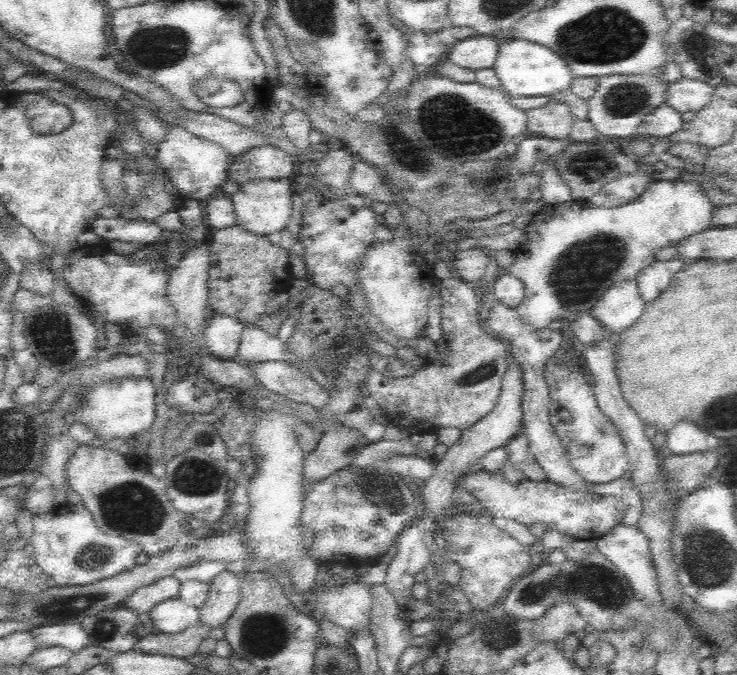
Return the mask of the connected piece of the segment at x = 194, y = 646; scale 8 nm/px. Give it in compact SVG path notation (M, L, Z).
M200 620L180 634L150 634L136 642L132 652L138 654L160 654L160 656L174 656L174 658L194 658L200 650L200 644L208 638L212 628L204 626Z

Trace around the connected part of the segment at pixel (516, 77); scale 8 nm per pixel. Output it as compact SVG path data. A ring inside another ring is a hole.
M520 38L500 44L494 70L502 82L502 90L510 96L550 96L556 94L556 90L568 90L576 78L572 76L568 64L552 50Z

